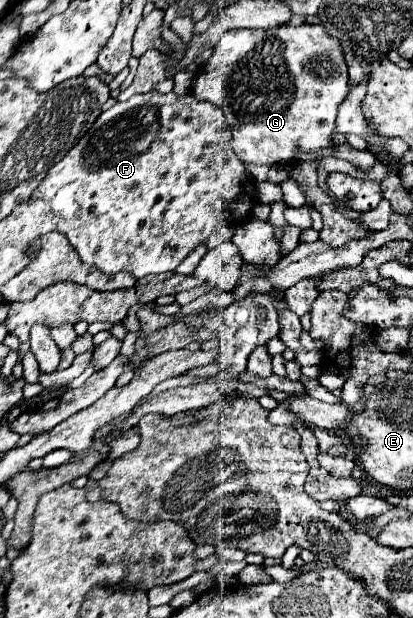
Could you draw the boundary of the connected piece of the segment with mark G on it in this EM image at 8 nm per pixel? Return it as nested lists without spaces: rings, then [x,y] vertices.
[[[286,24],[268,30],[228,30],[214,46],[212,58],[202,74],[198,74],[189,93],[198,100],[216,104],[226,122],[238,122],[238,150],[234,150],[234,154],[242,162],[278,166],[280,162],[296,158],[296,148],[312,154],[318,148],[334,146],[330,134],[334,132],[338,106],[348,96],[348,68],[340,42],[330,38],[318,24]]]

